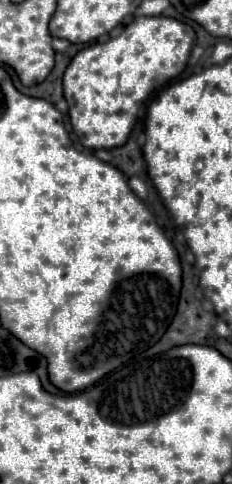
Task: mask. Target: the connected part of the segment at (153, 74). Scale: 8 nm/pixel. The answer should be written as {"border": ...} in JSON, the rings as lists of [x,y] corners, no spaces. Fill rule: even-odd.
{"border":[[[139,16],[135,18],[119,36],[103,42],[93,44],[89,48],[83,48],[67,66],[63,76],[63,94],[69,102],[69,116],[73,124],[73,132],[79,136],[81,144],[85,148],[117,148],[123,146],[131,134],[133,122],[137,118],[137,110],[143,104],[143,100],[155,90],[167,84],[171,78],[179,76],[183,68],[187,66],[191,48],[195,42],[195,30],[169,16]]]}

